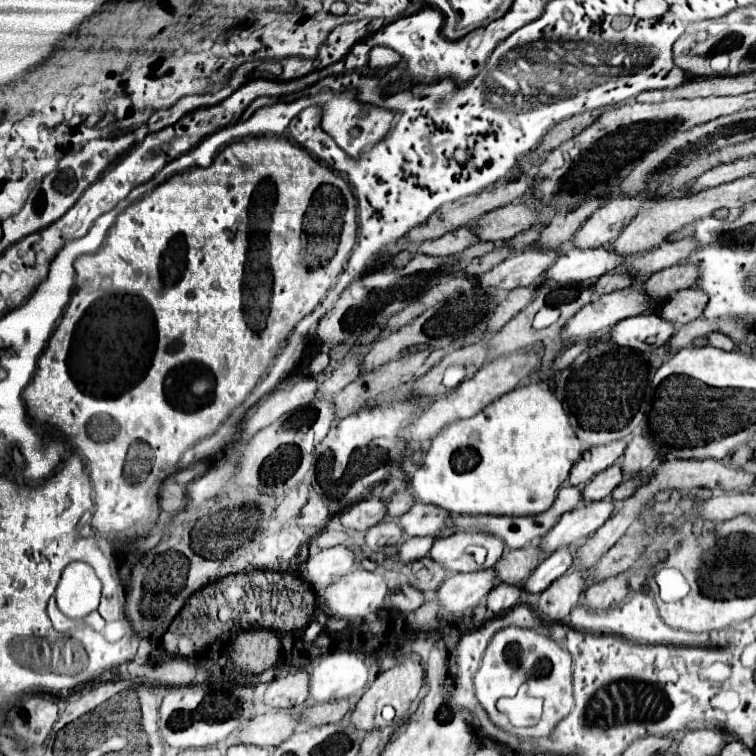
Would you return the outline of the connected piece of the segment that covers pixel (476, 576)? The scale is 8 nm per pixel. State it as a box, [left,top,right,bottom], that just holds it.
[437,570,497,614]

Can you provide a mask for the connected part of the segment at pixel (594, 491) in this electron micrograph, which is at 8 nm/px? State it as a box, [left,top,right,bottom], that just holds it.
[585,464,623,502]

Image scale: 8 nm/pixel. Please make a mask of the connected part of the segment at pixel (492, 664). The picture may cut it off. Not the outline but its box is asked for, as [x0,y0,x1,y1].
[473,626,573,738]

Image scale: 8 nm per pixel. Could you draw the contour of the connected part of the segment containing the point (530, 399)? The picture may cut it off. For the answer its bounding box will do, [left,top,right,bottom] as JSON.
[409,382,581,514]

